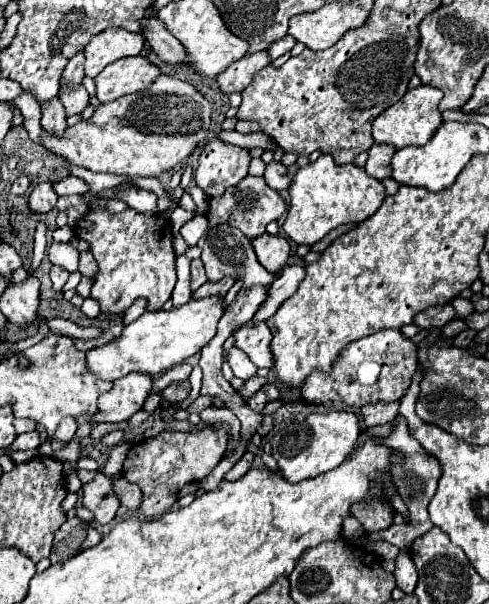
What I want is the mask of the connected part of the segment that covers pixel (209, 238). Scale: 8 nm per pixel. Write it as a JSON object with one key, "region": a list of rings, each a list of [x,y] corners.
{"region":[[[216,226],[216,228],[210,228],[198,242],[198,248],[202,250],[202,262],[204,262],[204,268],[206,268],[206,276],[210,282],[218,282],[220,278],[226,276],[232,276],[236,280],[242,280],[242,290],[250,290],[250,286],[256,286],[256,284],[272,284],[274,282],[274,274],[270,274],[256,258],[254,254],[254,248],[252,248],[252,242],[240,234],[240,230],[234,230],[232,226]]]}

